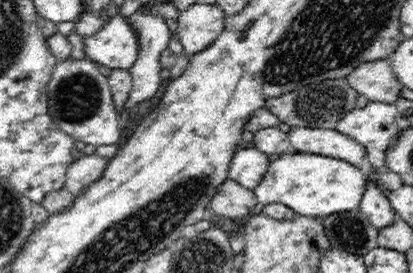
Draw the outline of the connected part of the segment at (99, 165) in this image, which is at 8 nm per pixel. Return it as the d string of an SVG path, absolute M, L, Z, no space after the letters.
M97 154L85 155L67 170L65 187L77 197L87 186L98 180L106 170L109 160Z

